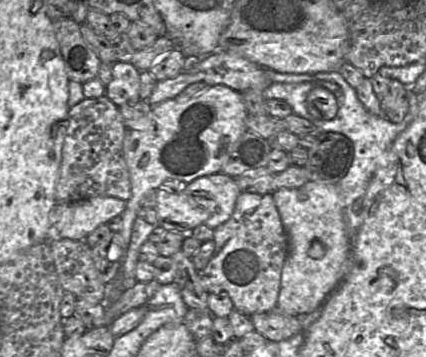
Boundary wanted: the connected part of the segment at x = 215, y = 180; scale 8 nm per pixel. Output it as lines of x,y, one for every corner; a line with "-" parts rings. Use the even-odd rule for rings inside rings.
218,172
197,178
180,192
170,192
167,188
158,189
156,211
159,226
166,231
187,235
199,225
216,229
233,214
241,191
234,178

